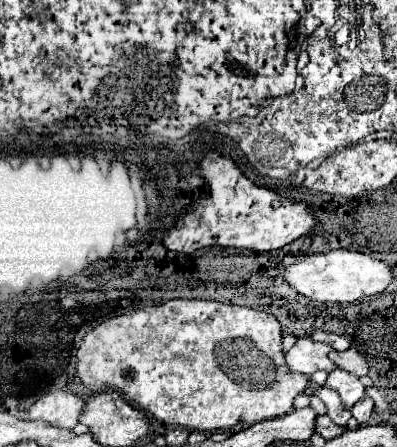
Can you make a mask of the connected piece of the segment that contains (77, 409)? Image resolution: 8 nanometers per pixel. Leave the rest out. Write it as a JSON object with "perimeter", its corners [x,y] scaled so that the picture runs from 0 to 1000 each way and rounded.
{"perimeter":[[[121,877],[71,922],[76,940],[116,940],[131,953],[181,962],[212,917],[212,895],[176,877]]]}

